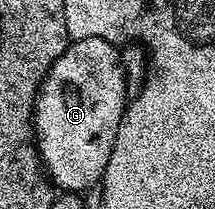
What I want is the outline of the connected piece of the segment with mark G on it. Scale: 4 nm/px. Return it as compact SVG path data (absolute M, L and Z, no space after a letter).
M79 37L71 40L64 55L60 55L46 73L42 86L38 89L38 97L34 101L32 124L37 137L38 155L42 159L45 172L59 190L82 191L78 189L90 189L93 185L95 188L101 182L128 104L125 79L119 46L99 37Z

